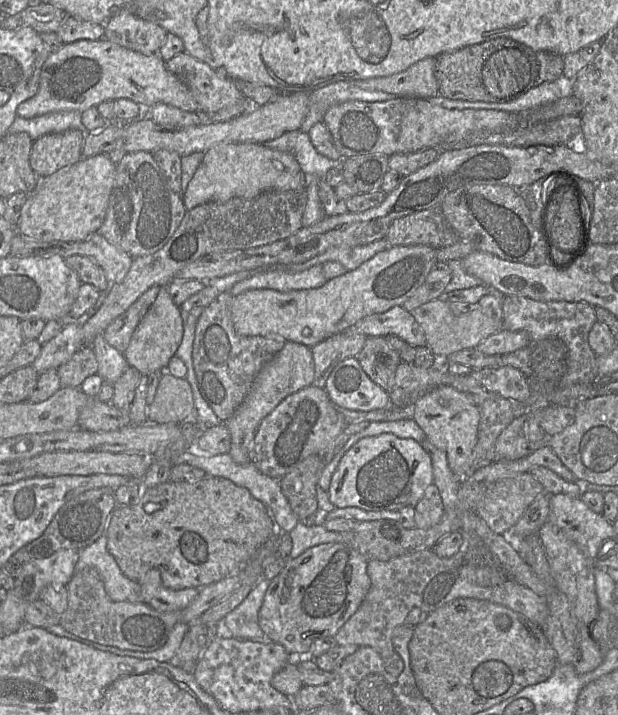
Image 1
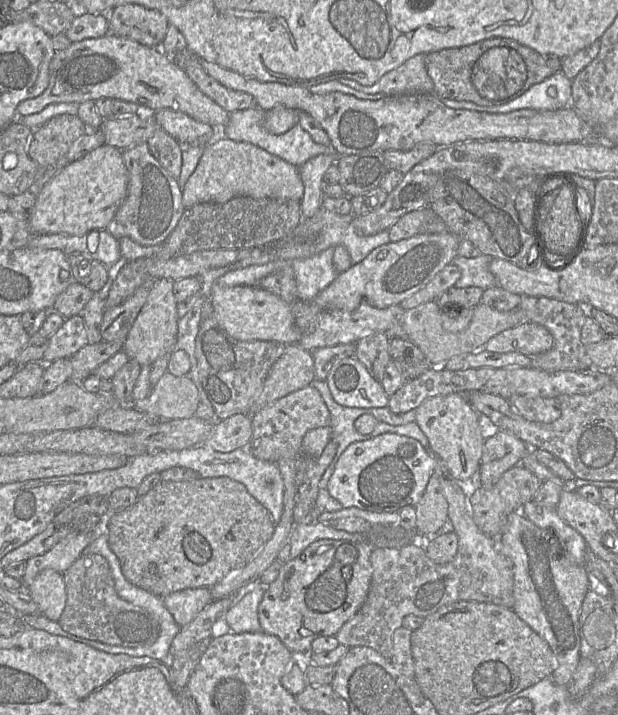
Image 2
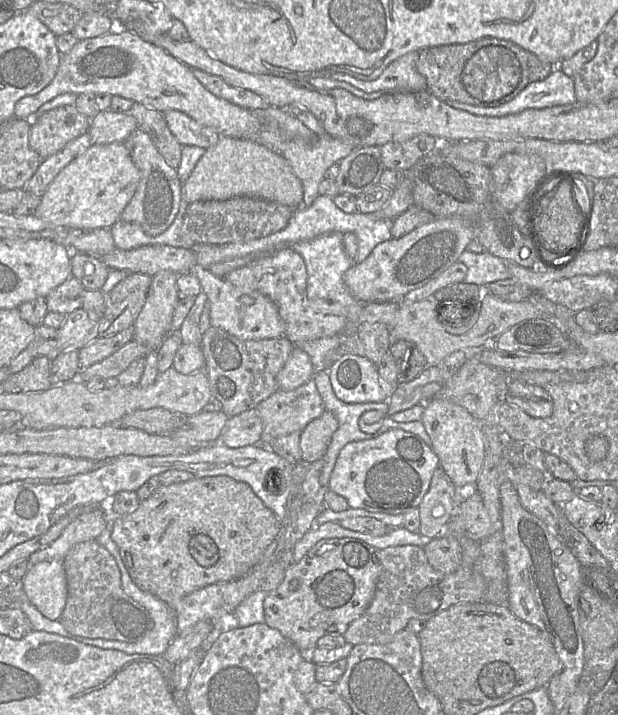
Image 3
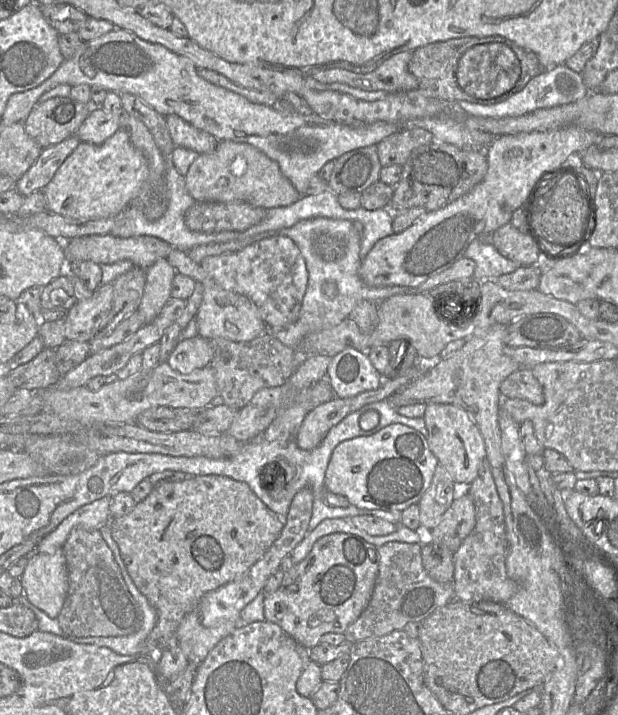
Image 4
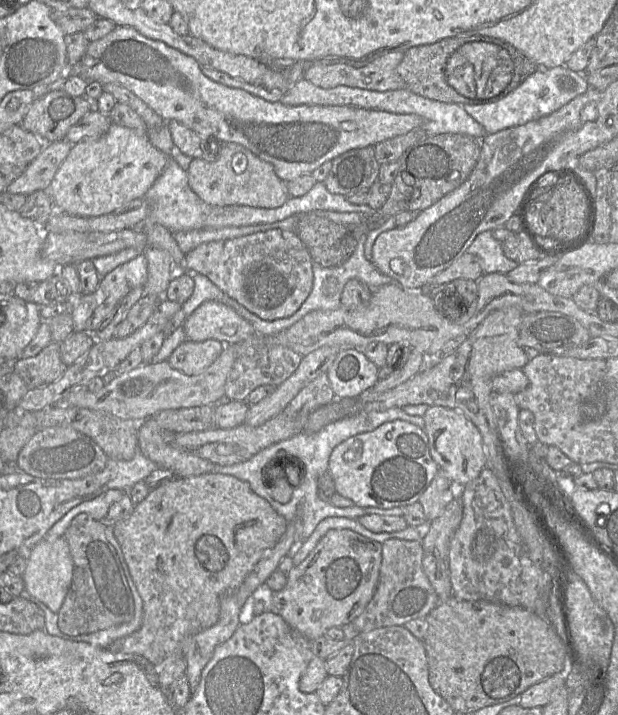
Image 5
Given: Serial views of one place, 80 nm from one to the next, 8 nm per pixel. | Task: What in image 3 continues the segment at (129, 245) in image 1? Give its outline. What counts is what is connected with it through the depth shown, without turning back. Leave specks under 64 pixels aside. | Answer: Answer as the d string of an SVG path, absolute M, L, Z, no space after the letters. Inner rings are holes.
M140 128L134 130L124 143L140 172L140 181L134 195L122 211L120 219L137 224L148 235L158 235L171 225L179 211L182 183L176 170L167 164L143 130Z

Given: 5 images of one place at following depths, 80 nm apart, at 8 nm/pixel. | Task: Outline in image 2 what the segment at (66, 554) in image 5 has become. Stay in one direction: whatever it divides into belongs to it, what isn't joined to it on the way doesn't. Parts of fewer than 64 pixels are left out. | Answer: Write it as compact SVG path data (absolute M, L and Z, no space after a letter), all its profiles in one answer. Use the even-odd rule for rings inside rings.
M53 569L40 572L27 587L27 592L49 620L59 620L66 604L63 575Z

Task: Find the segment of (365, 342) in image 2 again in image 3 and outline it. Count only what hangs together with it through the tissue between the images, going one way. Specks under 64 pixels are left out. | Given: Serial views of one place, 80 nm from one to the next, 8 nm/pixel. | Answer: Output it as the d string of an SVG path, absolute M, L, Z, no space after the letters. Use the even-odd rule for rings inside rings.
M378 322L363 323L358 327L357 335L363 344L364 356L374 365L380 363L391 345L388 327Z

